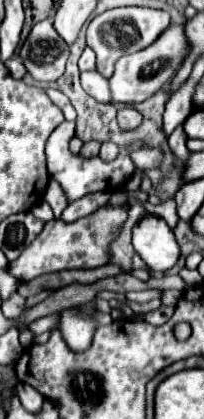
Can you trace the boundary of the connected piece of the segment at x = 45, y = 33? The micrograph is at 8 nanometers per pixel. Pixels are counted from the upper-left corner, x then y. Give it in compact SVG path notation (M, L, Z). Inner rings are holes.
M45 18L33 26L19 56L37 82L55 82L65 72L69 46L53 30L53 20Z

